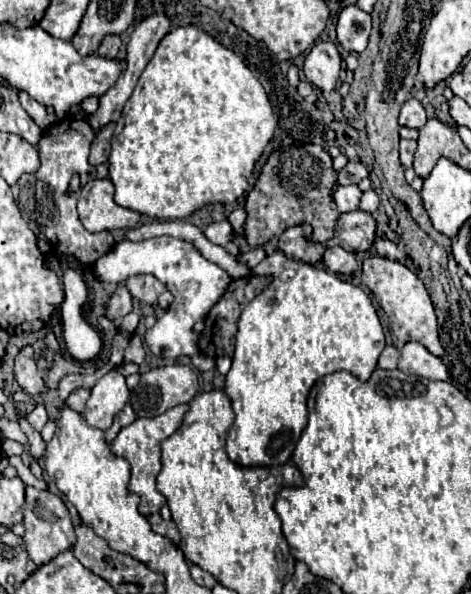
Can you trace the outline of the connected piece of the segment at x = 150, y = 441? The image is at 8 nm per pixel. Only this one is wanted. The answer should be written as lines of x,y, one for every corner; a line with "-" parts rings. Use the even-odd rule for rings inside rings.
178,404
170,410
166,410
164,414
160,416
154,416
154,418
136,418
132,424
124,426
118,436
114,438
112,442
112,452
116,456
124,456
130,466
132,466
132,478
130,478
130,484
128,484
128,490
138,494
140,496
140,514
144,516
150,516
150,514
156,514
164,504
166,504
166,498
156,490
156,476
162,468
162,462
160,462
160,444
162,444
162,438
164,438
164,428
162,424
168,422
168,436
180,426
184,414
188,412
188,404

